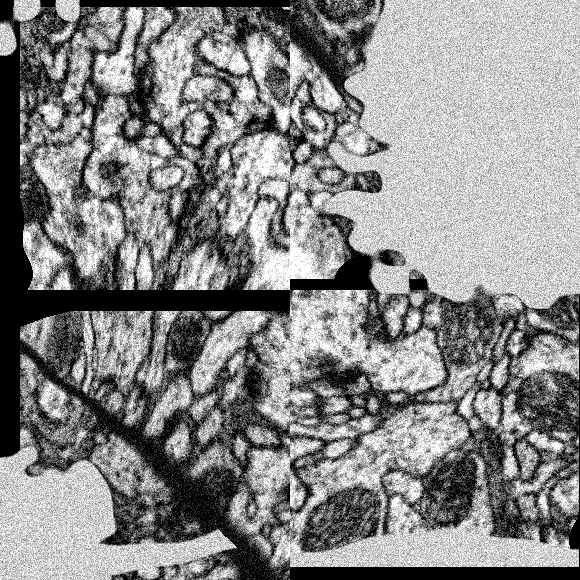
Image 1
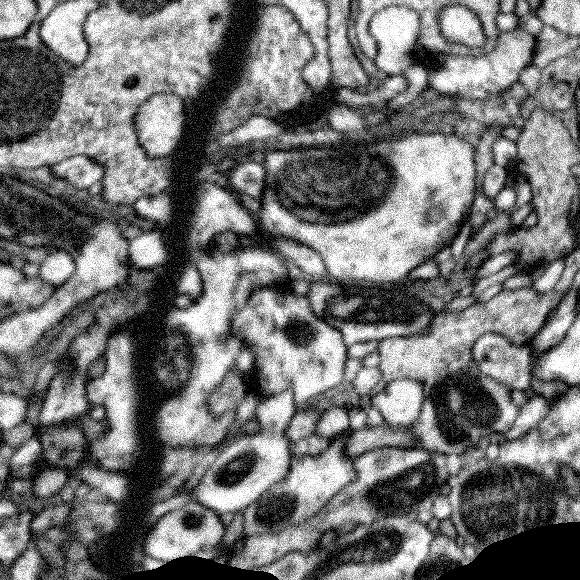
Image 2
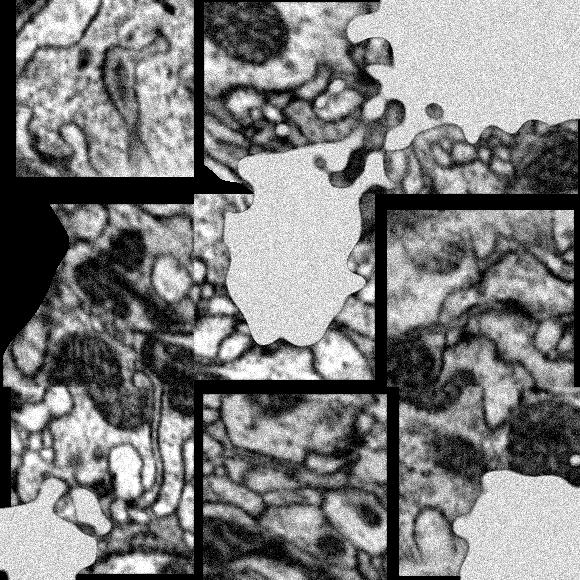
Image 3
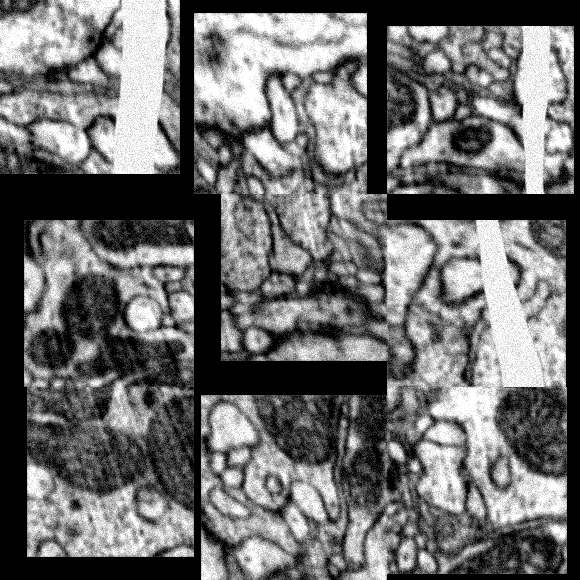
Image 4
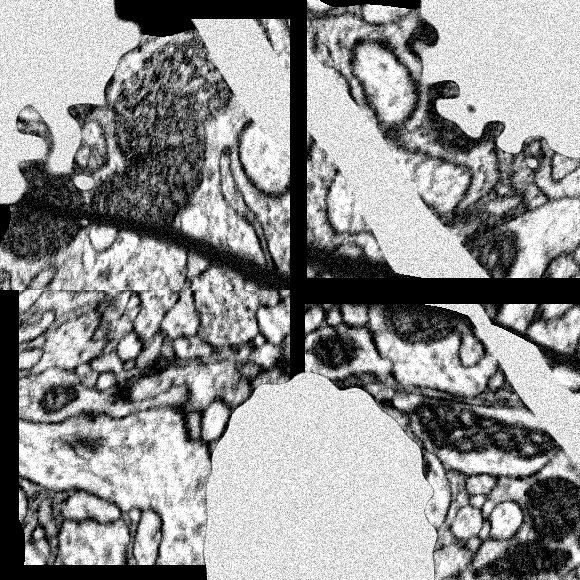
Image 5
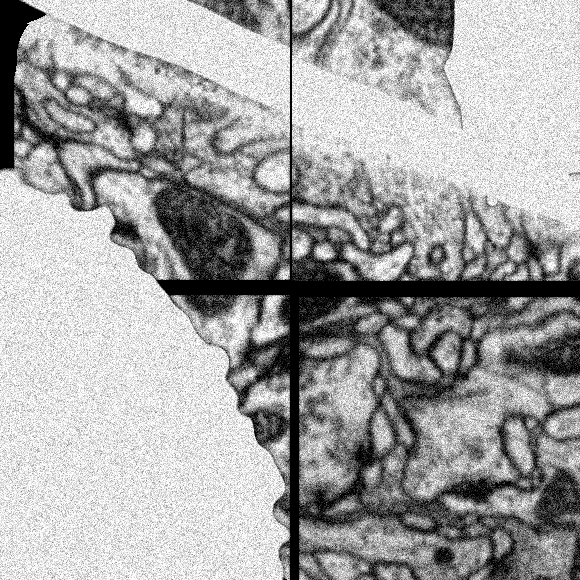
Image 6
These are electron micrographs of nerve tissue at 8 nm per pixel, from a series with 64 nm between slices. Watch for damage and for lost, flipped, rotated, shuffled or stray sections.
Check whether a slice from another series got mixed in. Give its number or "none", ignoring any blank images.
1

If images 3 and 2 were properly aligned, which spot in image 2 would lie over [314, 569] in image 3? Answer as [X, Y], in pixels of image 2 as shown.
[293, 528]

